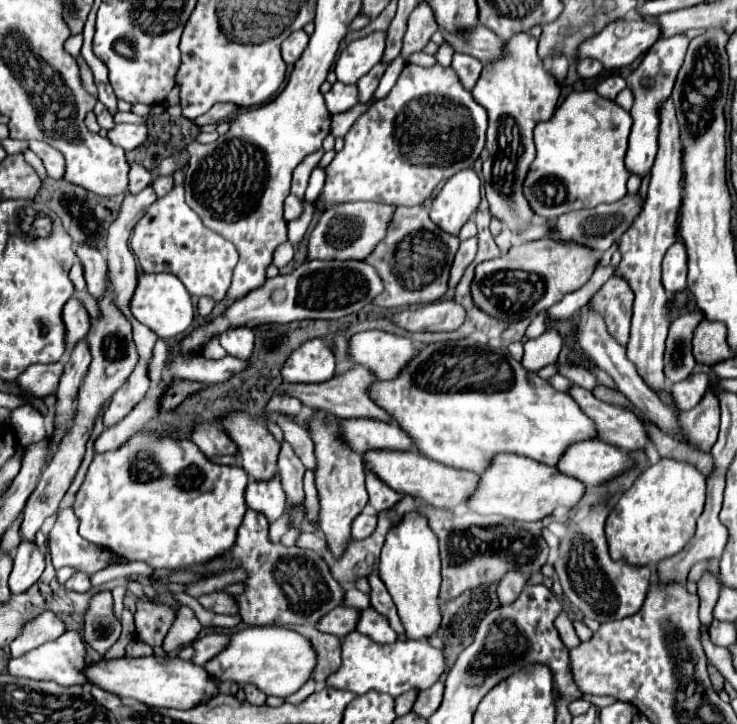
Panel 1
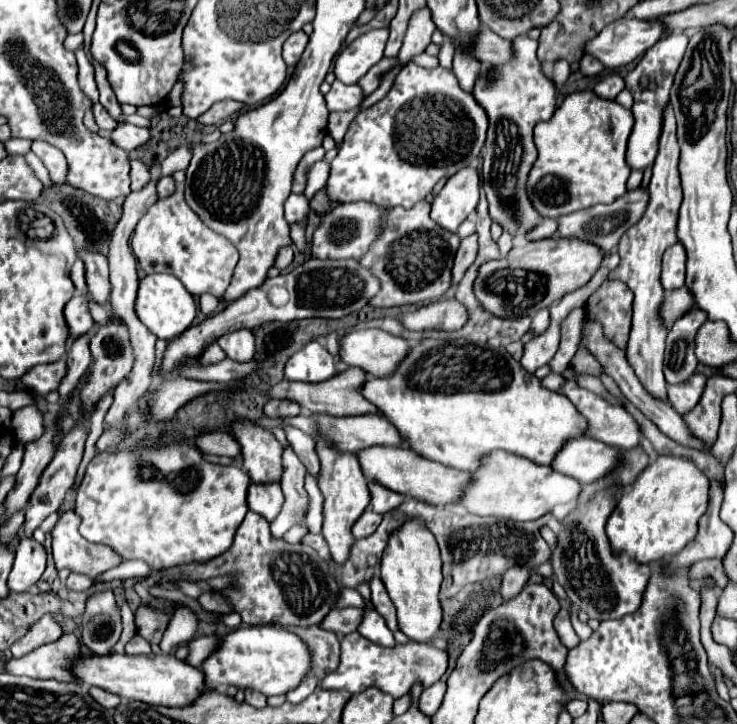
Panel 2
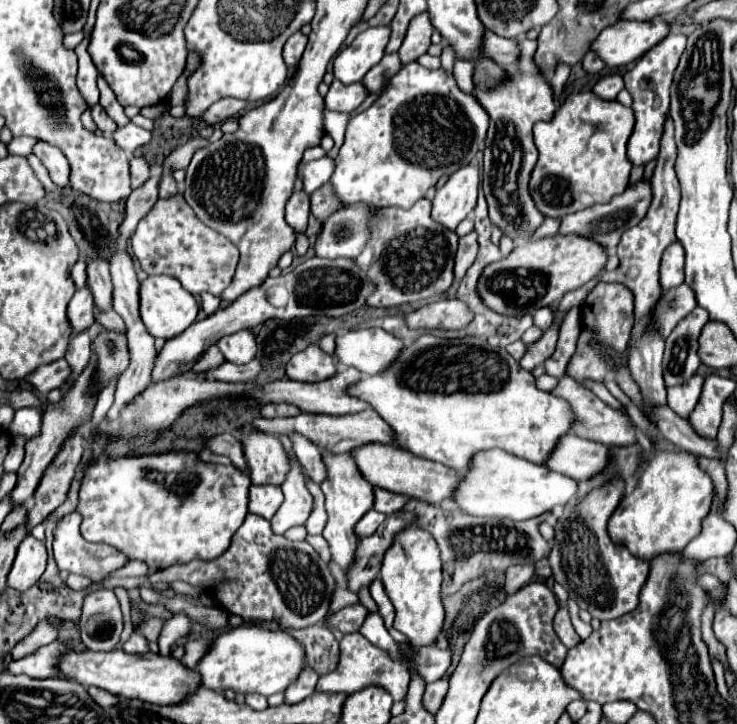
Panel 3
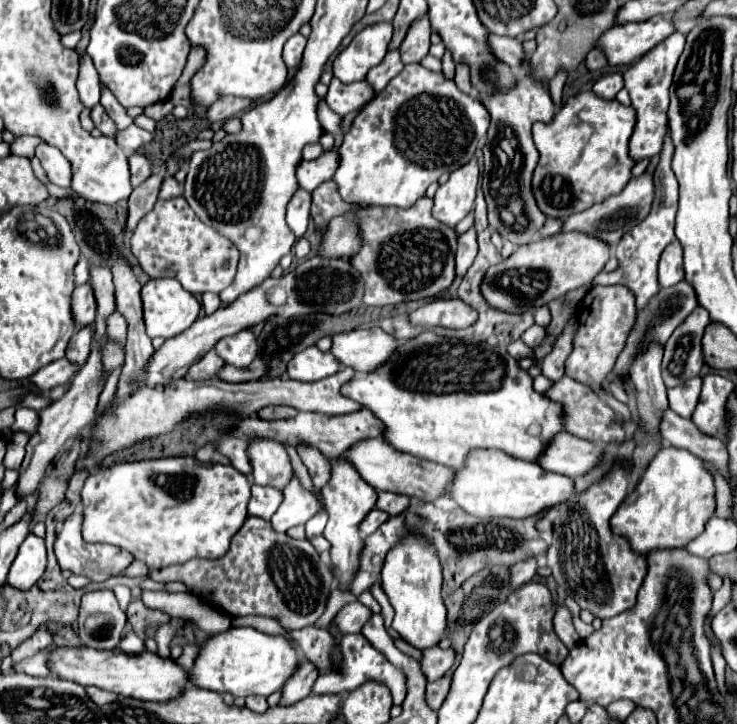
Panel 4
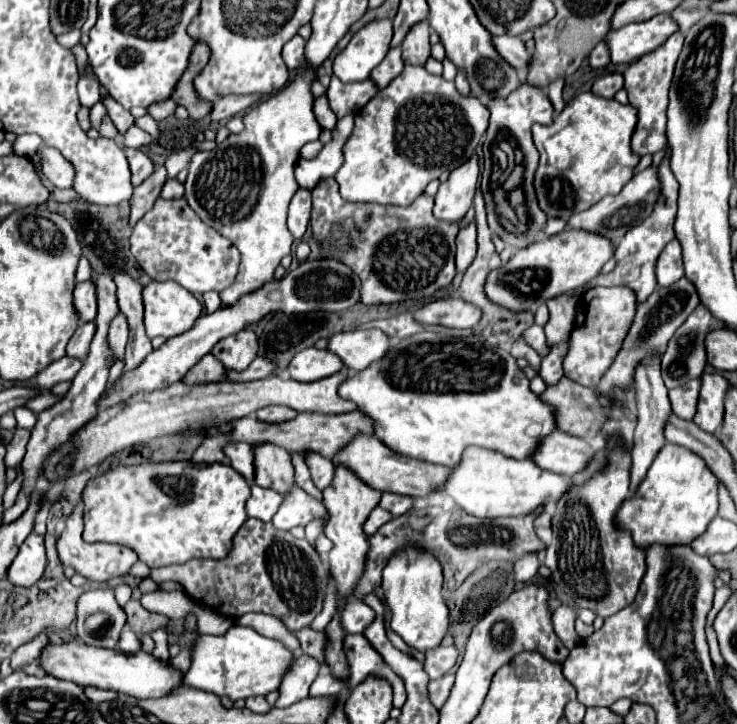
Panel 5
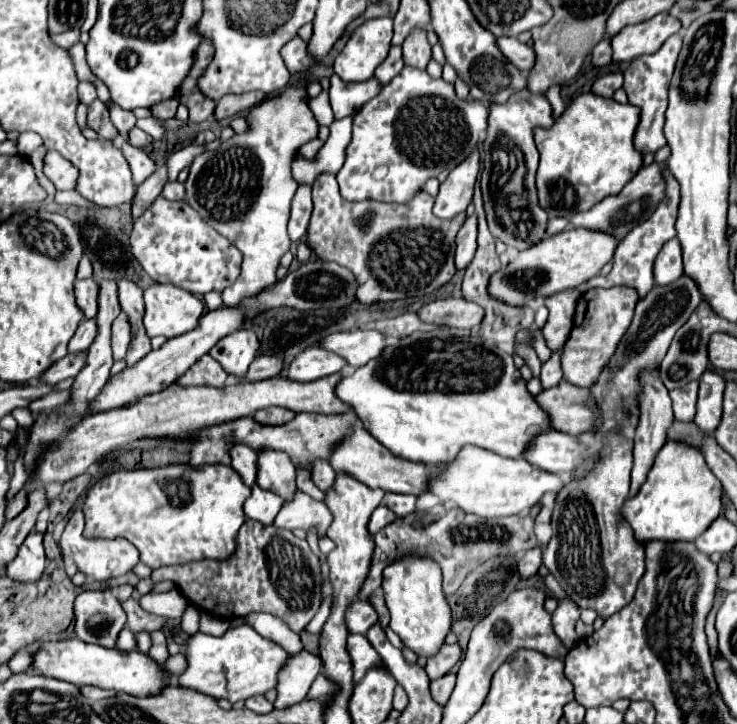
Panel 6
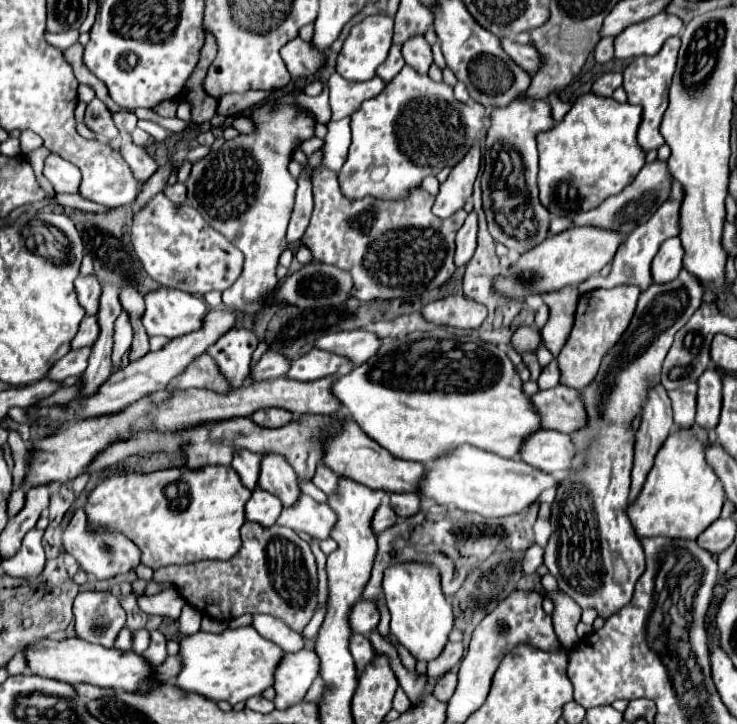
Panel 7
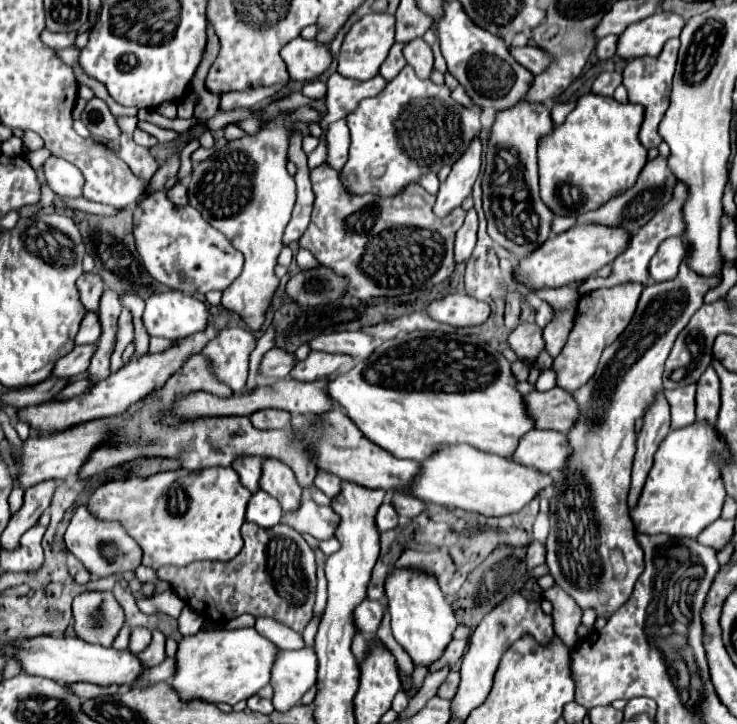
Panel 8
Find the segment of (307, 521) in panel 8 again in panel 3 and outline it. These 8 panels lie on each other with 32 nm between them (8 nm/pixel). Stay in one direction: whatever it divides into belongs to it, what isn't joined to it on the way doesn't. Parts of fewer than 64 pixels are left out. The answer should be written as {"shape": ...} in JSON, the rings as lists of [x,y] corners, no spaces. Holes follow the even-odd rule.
{"shape":[[[290,456],[290,468],[292,472],[288,474],[288,480],[282,484],[284,502],[272,518],[272,530],[276,534],[284,534],[288,528],[296,524],[304,524],[314,510],[314,498],[306,490],[304,478],[300,472],[302,466],[292,456]]]}

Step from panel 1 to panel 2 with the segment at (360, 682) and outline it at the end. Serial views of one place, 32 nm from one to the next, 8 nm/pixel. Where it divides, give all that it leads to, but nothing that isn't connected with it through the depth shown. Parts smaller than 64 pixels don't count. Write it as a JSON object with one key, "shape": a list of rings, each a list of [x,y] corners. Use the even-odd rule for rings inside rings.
{"shape":[[[352,632],[342,638],[340,648],[340,666],[328,676],[324,676],[320,682],[324,690],[346,690],[350,694],[358,694],[370,686],[376,686],[382,692],[388,692],[392,698],[400,698],[408,694],[408,688],[412,688],[412,680],[420,680],[420,684],[430,686],[440,680],[448,670],[448,652],[438,650],[432,644],[408,642],[398,644],[392,652],[388,652],[388,648],[380,648],[378,644],[364,640],[358,632]]]}

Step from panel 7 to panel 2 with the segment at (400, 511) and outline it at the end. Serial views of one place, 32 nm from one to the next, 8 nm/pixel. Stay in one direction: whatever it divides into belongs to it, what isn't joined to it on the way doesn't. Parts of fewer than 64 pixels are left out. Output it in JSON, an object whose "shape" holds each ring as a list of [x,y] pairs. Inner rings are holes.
{"shape":[[[368,480],[368,484],[370,484],[370,492],[372,492],[372,508],[376,512],[380,512],[380,514],[392,512],[404,502],[404,496],[400,496],[396,492],[388,492],[388,490],[380,488],[380,484],[372,484],[372,480]]]}

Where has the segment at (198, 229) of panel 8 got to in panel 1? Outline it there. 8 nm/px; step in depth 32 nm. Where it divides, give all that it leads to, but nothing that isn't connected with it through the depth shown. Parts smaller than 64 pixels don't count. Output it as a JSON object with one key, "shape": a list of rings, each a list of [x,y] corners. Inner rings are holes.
{"shape":[[[174,188],[168,196],[158,198],[134,226],[130,248],[146,274],[172,272],[182,280],[186,290],[196,296],[212,296],[224,300],[232,280],[232,270],[238,262],[236,248],[220,234],[206,228],[196,212],[184,202],[184,188]]]}

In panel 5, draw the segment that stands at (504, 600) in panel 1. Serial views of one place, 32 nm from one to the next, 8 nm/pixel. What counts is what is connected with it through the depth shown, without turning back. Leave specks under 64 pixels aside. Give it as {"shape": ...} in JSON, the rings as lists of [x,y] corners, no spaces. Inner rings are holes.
{"shape":[[[530,552],[526,554],[524,558],[520,558],[516,564],[514,564],[514,576],[516,576],[516,582],[528,582],[536,576],[538,572],[538,566],[540,566],[540,560],[538,560],[538,552]]]}

